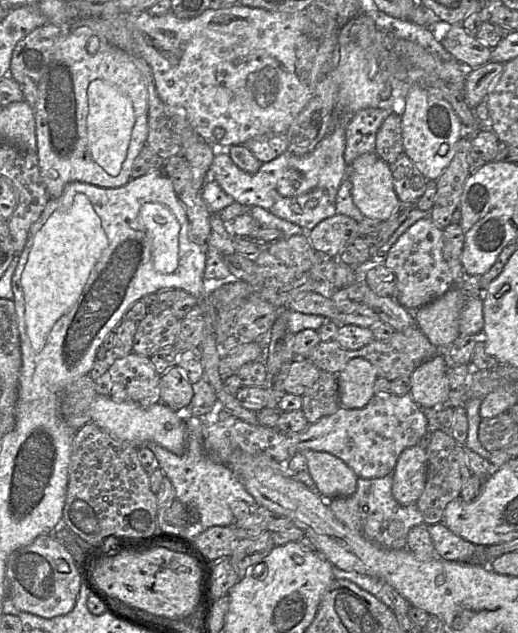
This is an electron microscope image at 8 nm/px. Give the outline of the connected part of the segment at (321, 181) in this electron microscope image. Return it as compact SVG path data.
M339 113L339 120L337 122L337 127L334 130L334 132L332 132L331 136L328 137L328 134L316 145L315 149L309 153L306 156L296 156L288 151L285 151L284 153L282 153L279 157L275 158L274 160L270 161L270 162L266 162L266 163L262 163L262 165L260 166L260 169L258 170L257 173L255 174L249 174L243 170L241 170L230 158L230 156L228 155L228 153L226 152L226 150L217 150L213 159L213 162L211 164L210 167L210 175L211 178L213 178L219 185L220 187L230 196L233 197L234 201L237 203L242 204L243 206L247 206L247 207L253 207L253 206L259 206L264 208L265 210L271 212L273 215L284 219L286 221L289 221L295 225L300 226L301 228L303 228L304 231L311 231L318 223L320 223L322 220L327 219L329 217L335 216L336 213L336 196L337 196L337 192L339 190L339 187L344 179L344 177L346 176L346 162L344 159L344 150L345 150L345 146L346 146L346 140L345 140L345 129L349 123L349 121L351 120L351 118L354 116L355 114L353 113Z

